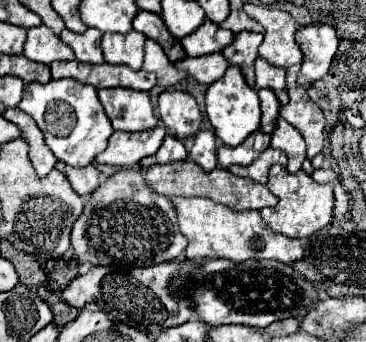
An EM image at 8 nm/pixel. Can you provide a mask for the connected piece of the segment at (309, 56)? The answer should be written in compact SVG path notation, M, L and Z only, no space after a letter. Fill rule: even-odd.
M307 24L297 30L295 40L303 52L297 84L313 84L327 76L339 44L335 28L331 24Z

